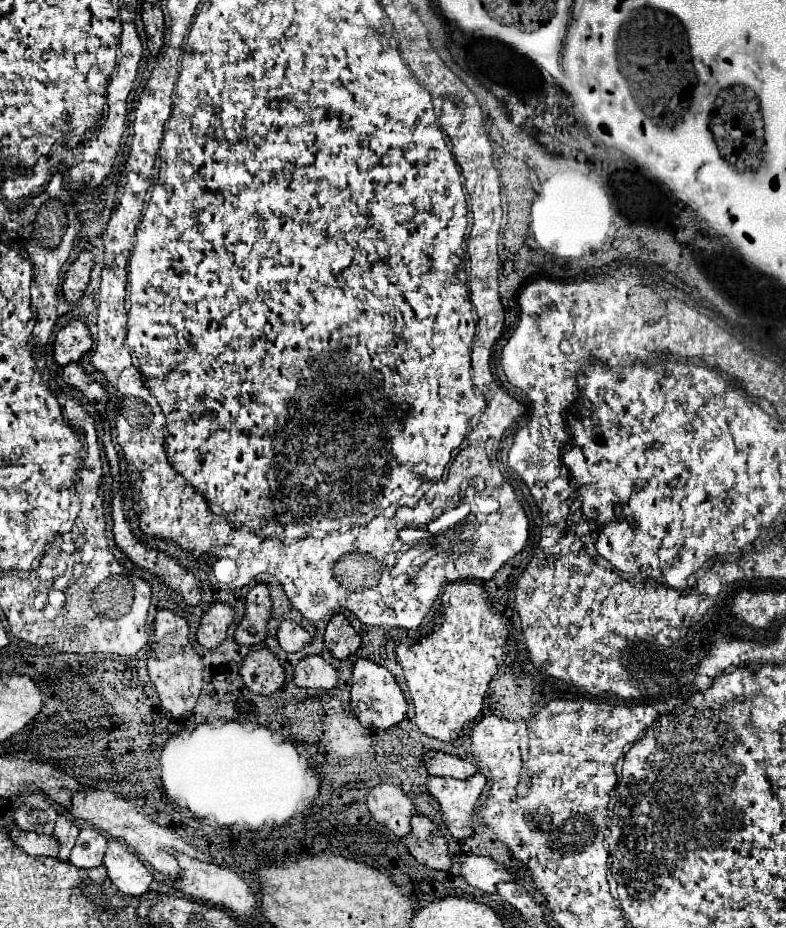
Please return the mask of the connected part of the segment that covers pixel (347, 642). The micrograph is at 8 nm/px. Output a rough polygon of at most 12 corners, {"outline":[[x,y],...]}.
{"outline":[[344,615],[328,621],[324,643],[346,659],[362,641]]}

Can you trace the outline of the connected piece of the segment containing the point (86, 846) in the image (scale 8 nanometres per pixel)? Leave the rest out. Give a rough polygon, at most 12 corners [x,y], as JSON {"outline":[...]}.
{"outline":[[84,827],[70,863],[80,869],[100,867],[106,837]]}

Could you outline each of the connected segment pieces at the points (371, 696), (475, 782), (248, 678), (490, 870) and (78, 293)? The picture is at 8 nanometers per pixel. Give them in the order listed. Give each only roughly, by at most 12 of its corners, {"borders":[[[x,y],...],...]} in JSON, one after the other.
{"borders":[[[374,661],[352,669],[350,707],[368,729],[404,719],[394,675]],[[482,773],[462,781],[428,777],[454,839],[474,833],[472,817],[484,787]],[[268,649],[250,651],[238,673],[244,685],[272,695],[284,667]],[[482,855],[464,859],[460,877],[480,891],[494,893],[512,873]],[[82,251],[68,267],[62,293],[68,303],[84,295],[92,253]]]}

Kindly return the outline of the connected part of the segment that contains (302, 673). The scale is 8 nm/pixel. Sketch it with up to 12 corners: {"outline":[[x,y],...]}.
{"outline":[[320,655],[294,667],[294,685],[332,689],[338,675]]}

